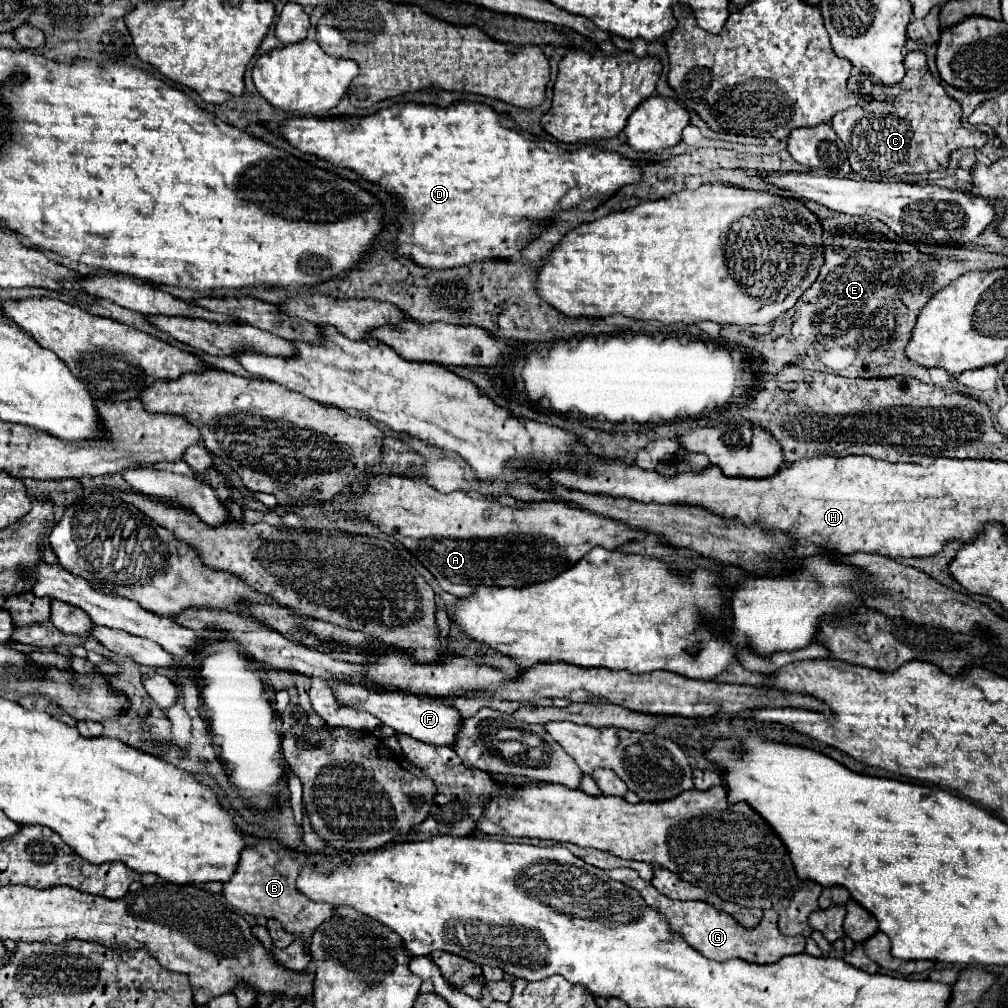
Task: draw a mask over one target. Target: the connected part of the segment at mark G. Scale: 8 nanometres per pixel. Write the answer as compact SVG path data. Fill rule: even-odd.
M642 878L626 882L626 886L638 890L644 896L644 900L648 902L648 906L652 910L658 910L666 918L670 930L680 934L692 948L702 952L706 958L712 958L718 962L724 962L730 958L740 958L740 960L746 960L750 964L772 964L784 956L804 952L804 944L806 944L804 936L782 936L776 930L778 914L774 910L764 912L760 926L756 926L752 930L744 930L744 928L736 926L736 922L732 922L732 918L728 914L718 912L714 906L710 906L706 902L670 900L664 894L660 894L650 882L644 882Z

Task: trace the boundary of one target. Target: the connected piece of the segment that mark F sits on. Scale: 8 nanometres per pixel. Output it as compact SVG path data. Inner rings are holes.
M328 680L328 686L334 690L334 696L342 706L366 710L366 712L378 716L382 720L382 724L394 728L396 732L408 734L414 740L420 740L420 742L426 742L432 746L454 746L460 726L464 722L460 712L452 704L448 704L444 698L404 694L404 692L372 694L372 690L364 690L362 686L352 686L348 682L336 682L336 680Z

